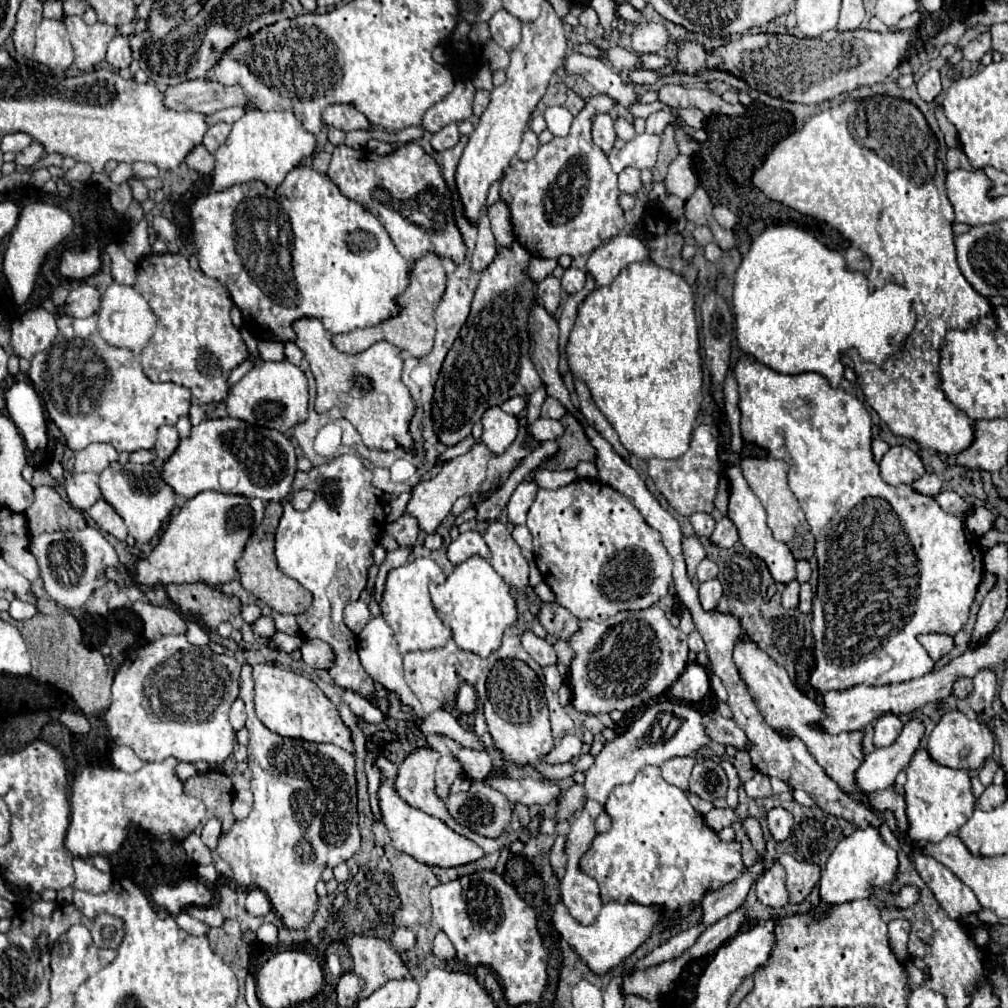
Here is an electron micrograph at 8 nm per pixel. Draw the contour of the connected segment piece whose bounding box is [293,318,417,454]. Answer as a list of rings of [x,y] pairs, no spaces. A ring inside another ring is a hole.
[[[301,318],[293,322],[293,330],[297,334],[295,344],[305,352],[305,358],[309,360],[311,372],[317,380],[315,410],[319,414],[327,414],[331,408],[339,408],[341,416],[357,428],[365,446],[371,450],[383,450],[383,438],[391,436],[399,448],[417,454],[415,442],[409,434],[415,402],[409,394],[409,388],[401,380],[401,350],[383,340],[361,354],[343,354],[333,346],[331,334],[315,318]]]

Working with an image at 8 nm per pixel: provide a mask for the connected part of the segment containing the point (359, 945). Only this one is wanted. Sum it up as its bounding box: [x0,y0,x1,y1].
[345,934,411,996]

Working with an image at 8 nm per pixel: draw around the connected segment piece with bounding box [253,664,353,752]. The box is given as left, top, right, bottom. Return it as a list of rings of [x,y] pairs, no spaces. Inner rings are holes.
[[[273,664],[253,666],[253,680],[255,680],[255,712],[271,732],[287,738],[331,742],[347,752],[353,752],[351,734],[343,724],[335,704],[329,698],[325,698],[325,694],[313,680],[289,670],[281,670],[279,666]]]

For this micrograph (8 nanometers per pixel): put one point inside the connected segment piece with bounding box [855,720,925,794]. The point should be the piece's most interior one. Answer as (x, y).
(877, 772)

